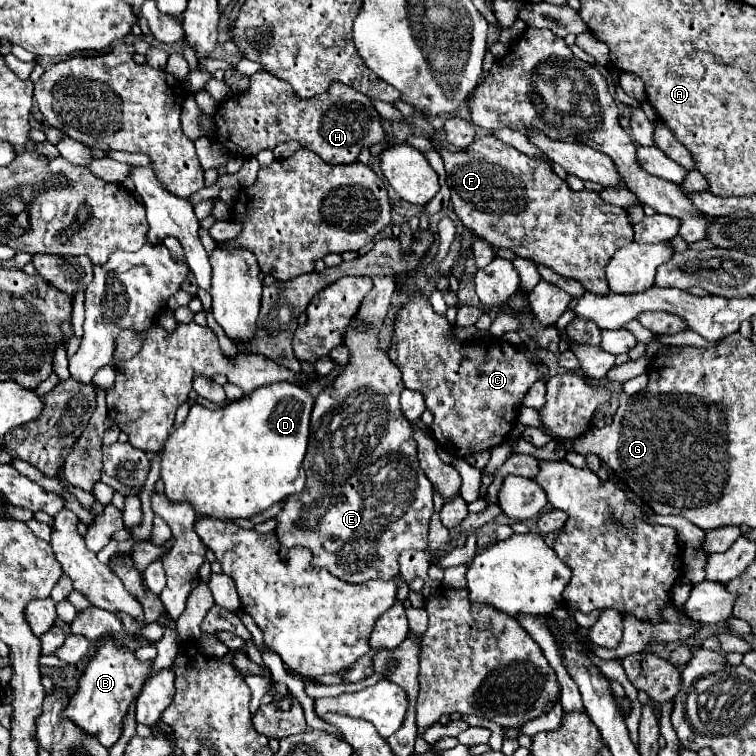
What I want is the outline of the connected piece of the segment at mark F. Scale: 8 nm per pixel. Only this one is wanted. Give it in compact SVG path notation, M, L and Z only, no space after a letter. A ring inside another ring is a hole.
M495 135L475 139L463 151L447 151L435 139L429 141L445 163L453 211L473 235L485 239L495 249L509 249L517 257L529 259L563 277L575 279L595 295L609 295L609 287L605 283L607 259L611 259L619 247L633 241L633 227L627 221L627 211L623 207L601 201L597 191L571 191L571 187L545 161L519 153L515 147L505 145Z

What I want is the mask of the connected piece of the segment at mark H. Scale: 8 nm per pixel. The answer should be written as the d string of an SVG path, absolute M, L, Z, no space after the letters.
M267 71L251 75L249 89L221 103L211 121L215 139L231 155L243 157L253 157L263 149L273 149L277 143L293 139L305 149L315 151L329 165L349 165L357 161L361 147L385 139L379 113L371 107L369 97L357 89L343 83L331 83L325 93L301 99L289 83Z

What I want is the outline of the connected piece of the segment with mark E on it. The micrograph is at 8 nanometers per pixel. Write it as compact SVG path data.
M373 277L373 289L367 293L361 309L359 309L359 319L363 319L363 323L369 325L369 329L347 329L345 333L345 345L351 351L351 361L349 365L345 365L343 373L335 379L333 387L325 389L317 399L315 399L315 407L311 413L311 437L309 437L309 449L303 461L303 467L307 469L307 483L305 489L301 491L301 495L295 497L295 501L285 501L285 507L281 509L281 513L277 515L277 529L275 535L279 539L279 543L283 543L285 547L305 547L311 551L313 555L313 567L323 567L327 569L331 575L347 581L347 583L365 583L369 579L393 579L397 575L397 559L399 553L403 549L427 549L429 539L429 521L433 515L433 485L429 483L429 479L425 477L425 473L419 467L417 461L417 443L413 439L413 431L409 425L409 419L405 419L403 411L401 411L401 403L399 403L399 393L403 389L403 381L401 381L401 371L387 359L387 355L383 351L379 351L377 347L377 333L383 325L385 313L389 309L389 301L391 295L395 291L395 277Z

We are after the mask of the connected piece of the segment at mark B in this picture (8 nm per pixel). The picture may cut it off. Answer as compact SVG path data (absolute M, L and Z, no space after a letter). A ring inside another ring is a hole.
M105 639L97 655L89 661L85 673L79 679L79 689L71 697L69 705L63 711L63 719L69 719L73 725L81 727L85 733L99 739L99 743L107 749L113 747L113 743L123 733L123 717L127 713L129 701L139 695L147 675L149 675L151 663L141 663L133 655L133 651L125 647L115 647L111 639Z

